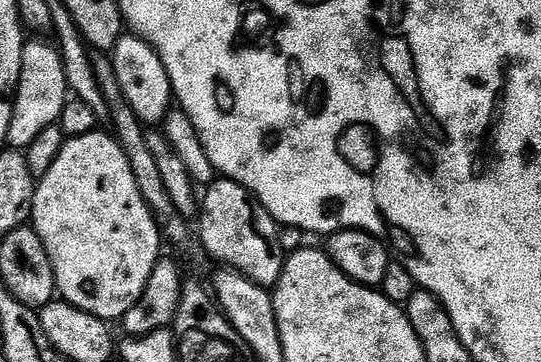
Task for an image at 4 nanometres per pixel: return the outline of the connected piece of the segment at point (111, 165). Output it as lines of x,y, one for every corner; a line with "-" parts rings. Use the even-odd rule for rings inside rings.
96,131
89,135
81,135
80,137
64,140
61,155
57,155
53,167
49,167
49,171
44,177
38,178
29,221
37,231
41,243
45,243
45,251
49,251
49,263
53,263
53,275
55,276
55,288
58,296
89,315
99,317
102,321
108,323
115,323
127,314
129,307
133,307
138,303
145,291
145,283
149,283
149,275
153,275
153,267
158,263
161,256
161,250
159,250
161,230
156,222
156,217
138,189
138,180
134,178
125,151
122,150
122,147
110,132
107,132
108,134
103,132

